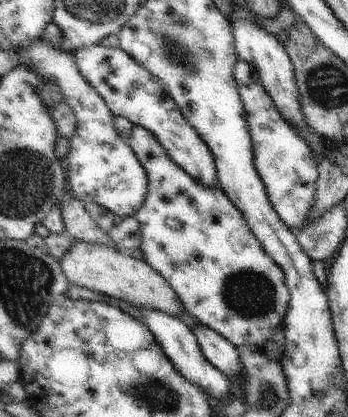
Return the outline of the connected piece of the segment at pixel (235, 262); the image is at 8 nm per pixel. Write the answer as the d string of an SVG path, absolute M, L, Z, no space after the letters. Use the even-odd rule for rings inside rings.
M137 126L129 143L150 177L151 195L136 215L142 224L144 260L171 283L185 309L201 324L215 329L239 348L267 344L286 320L290 289L286 285L286 275L255 234L246 213L235 205L222 186L209 189L191 177L149 129Z

